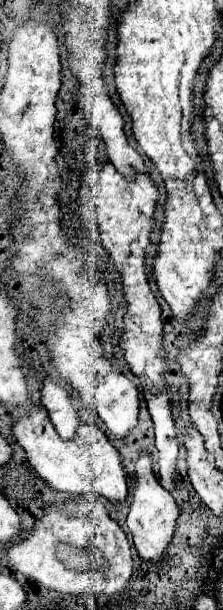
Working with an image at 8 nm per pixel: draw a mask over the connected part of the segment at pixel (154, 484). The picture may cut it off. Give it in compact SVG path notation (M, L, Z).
M142 457L136 461L136 473L134 473L134 497L130 503L130 513L128 513L128 529L132 533L134 547L138 549L140 557L148 563L158 563L164 559L168 545L172 543L176 521L178 521L180 509L174 501L174 497L162 489L160 481L154 477L154 471L150 467L150 459Z

